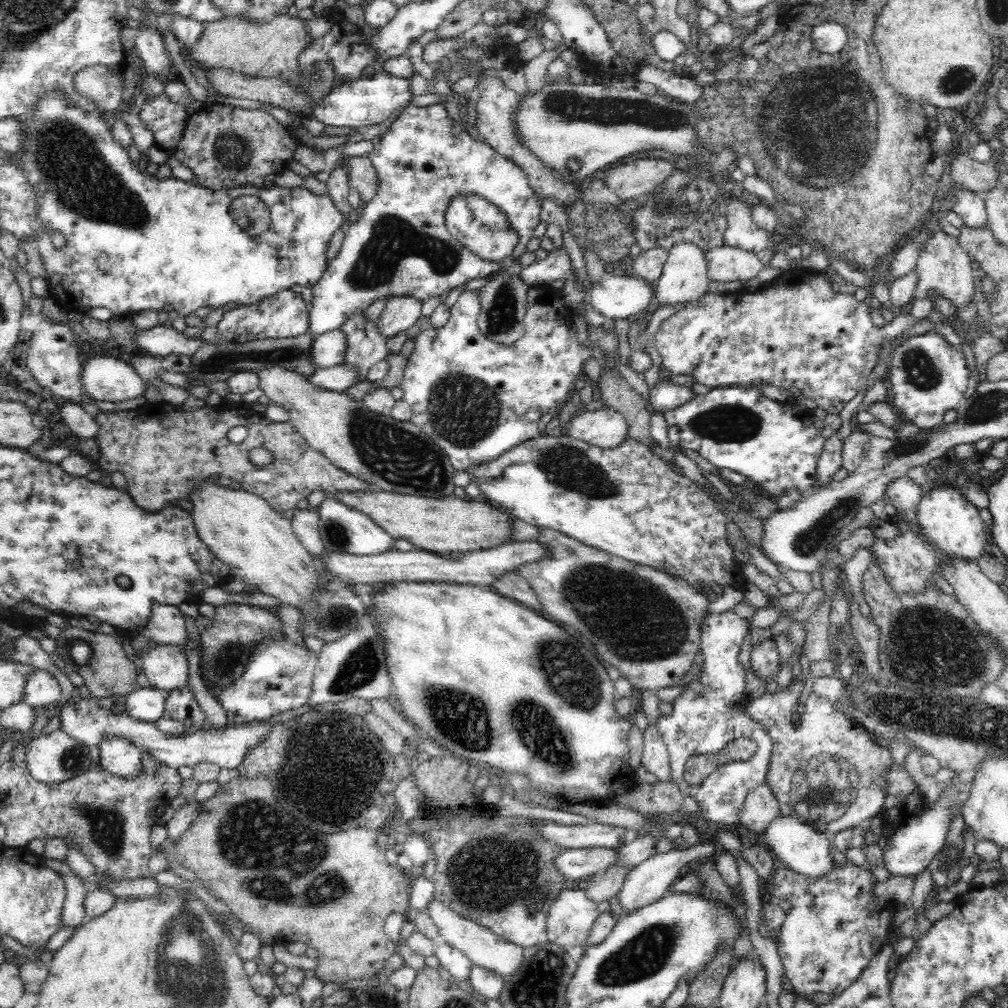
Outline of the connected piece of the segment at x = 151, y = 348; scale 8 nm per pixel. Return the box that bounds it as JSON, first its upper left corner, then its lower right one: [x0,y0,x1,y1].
[134,325,204,359]

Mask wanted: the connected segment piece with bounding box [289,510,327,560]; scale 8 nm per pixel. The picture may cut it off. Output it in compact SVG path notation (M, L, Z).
M295 510L289 517L293 532L304 549L312 557L324 560L327 552L320 537L319 514L314 514L312 510Z

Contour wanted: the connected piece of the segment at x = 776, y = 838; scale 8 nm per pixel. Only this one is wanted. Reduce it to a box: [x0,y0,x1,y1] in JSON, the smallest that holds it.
[763,816,834,878]

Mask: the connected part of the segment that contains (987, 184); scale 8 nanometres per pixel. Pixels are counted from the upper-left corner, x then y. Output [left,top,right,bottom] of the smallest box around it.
[950,154,1002,194]

